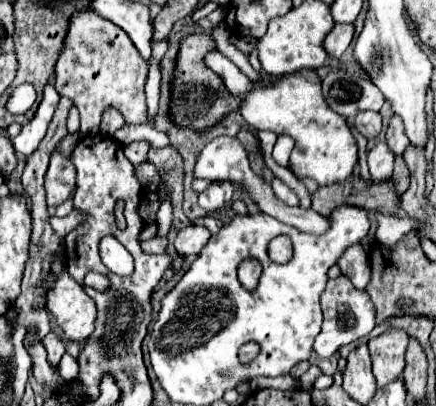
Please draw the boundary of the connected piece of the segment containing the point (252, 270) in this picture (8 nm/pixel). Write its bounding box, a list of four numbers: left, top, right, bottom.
[239,259,261,289]

